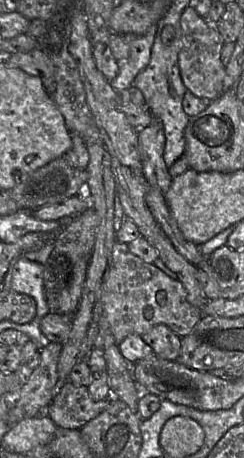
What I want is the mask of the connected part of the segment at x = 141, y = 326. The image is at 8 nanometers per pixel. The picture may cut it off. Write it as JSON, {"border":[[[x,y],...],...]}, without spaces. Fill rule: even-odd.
{"border":[[[115,241],[108,276],[102,284],[102,314],[99,330],[110,329],[118,346],[128,335],[143,336],[155,325],[168,326],[179,337],[187,336],[203,317],[200,309],[187,301],[187,293],[178,279],[166,275],[153,263],[146,263],[133,255],[125,243]],[[165,292],[163,305],[157,303],[156,294]]]}

